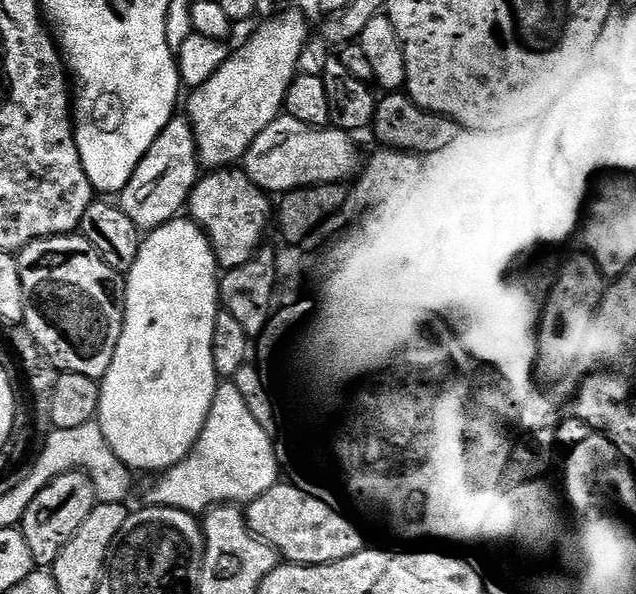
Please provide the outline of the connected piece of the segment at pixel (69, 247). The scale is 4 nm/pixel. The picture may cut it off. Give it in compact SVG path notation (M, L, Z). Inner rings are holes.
M76 232L62 233L60 237L41 237L37 241L31 242L30 245L24 245L16 254L17 267L19 269L19 283L23 283L23 322L25 330L35 339L35 343L40 347L42 353L49 359L49 364L63 373L78 373L79 375L87 375L88 377L96 377L98 379L104 377L105 372L111 367L111 359L115 355L115 347L119 343L119 335L121 334L121 323L123 320L123 281L111 267L107 267L107 263L103 263L103 259L95 251L95 247L91 247L91 243L87 243L87 239L78 235Z

